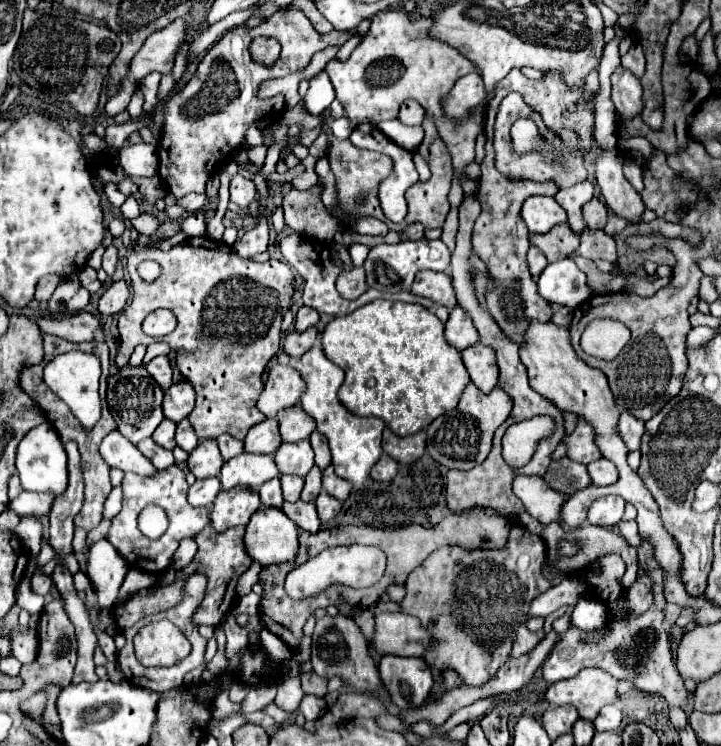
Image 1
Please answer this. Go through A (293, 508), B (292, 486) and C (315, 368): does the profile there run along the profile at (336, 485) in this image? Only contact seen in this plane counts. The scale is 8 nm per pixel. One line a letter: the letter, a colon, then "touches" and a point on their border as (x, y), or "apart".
A: apart
B: apart
C: touches (342, 477)

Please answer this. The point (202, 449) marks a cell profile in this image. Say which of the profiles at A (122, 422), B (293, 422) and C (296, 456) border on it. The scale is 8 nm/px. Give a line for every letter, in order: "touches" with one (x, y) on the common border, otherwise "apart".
A: apart
B: apart
C: apart

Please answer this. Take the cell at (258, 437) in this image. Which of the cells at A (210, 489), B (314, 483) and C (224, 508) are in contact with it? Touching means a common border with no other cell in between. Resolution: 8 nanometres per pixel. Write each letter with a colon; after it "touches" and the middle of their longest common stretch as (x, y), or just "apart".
A: apart
B: apart
C: apart

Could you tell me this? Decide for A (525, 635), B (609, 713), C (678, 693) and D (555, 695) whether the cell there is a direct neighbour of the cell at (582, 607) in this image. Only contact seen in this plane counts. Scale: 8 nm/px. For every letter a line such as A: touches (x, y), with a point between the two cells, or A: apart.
A: apart
B: apart
C: touches (589, 629)
D: apart

